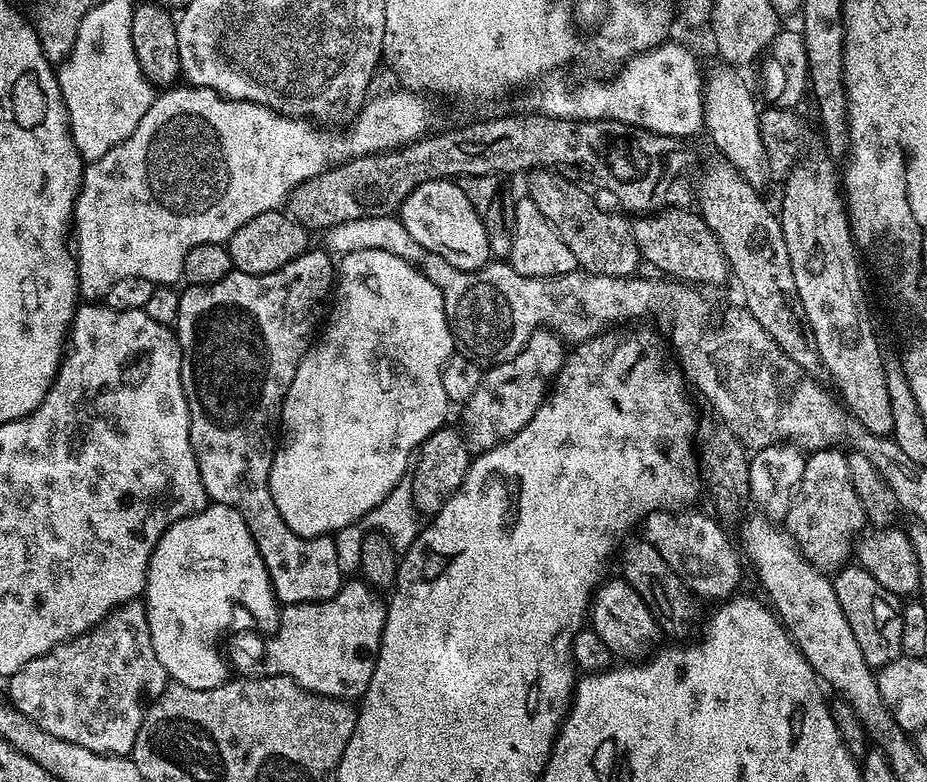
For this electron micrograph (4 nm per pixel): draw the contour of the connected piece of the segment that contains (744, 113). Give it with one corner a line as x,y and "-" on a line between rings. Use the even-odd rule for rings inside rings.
719,66
720,68
716,68
712,73
708,72
706,79
703,81
703,97
704,97
704,119
703,119
703,127
708,130
708,136
712,139
712,144
717,148
718,151
721,152
723,159
727,161
727,163
731,164
733,168
736,168
740,171
742,175
744,175
747,180
749,180
752,184
760,186
763,185
762,182
764,180
764,176
766,177
766,161
764,158
764,147
762,146
762,134
760,133
760,112
758,111
758,107
756,108
756,100
757,97
754,95
752,97
752,92
748,89
748,84
743,80
742,77
739,76
737,69
732,66

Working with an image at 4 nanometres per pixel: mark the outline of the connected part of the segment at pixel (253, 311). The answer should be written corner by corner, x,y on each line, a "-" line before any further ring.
309,250
270,274
251,276
232,270
217,284
201,282
193,288
183,289
174,323
182,350
182,386
190,414
190,442
202,486
211,503
233,508
246,522
281,605
317,604
319,600
334,598
342,587
335,539
331,535
307,537
294,534
294,530
282,522
278,506
274,506
268,481
272,458
278,447
277,437
276,440
272,437
272,431
275,428
277,431
280,424
286,390
290,390
290,382
294,382
298,362
302,362
314,343
333,292
334,260
324,252

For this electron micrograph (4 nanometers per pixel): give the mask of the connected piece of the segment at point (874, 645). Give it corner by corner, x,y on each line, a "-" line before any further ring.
841,567
835,573
832,580
834,594
838,594
838,606
842,606
842,614
846,614
850,630
854,630
854,638
862,649
862,658
878,670
902,654
902,600
890,594
890,590
886,590
886,586
880,585
872,575
866,574
864,568
848,567

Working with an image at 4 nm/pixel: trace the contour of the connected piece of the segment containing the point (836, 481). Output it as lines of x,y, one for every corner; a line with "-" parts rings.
839,447
823,448
804,461
802,482
790,502
790,510
782,524
800,547
800,552
815,568
836,570
853,555
858,537
865,531
862,502
850,482
847,455

